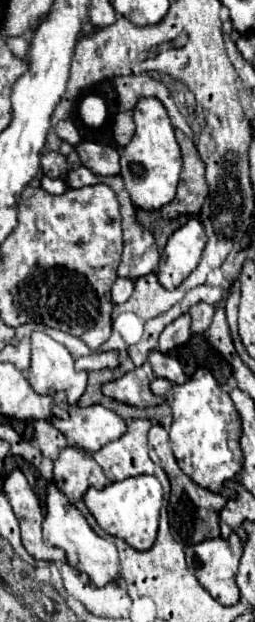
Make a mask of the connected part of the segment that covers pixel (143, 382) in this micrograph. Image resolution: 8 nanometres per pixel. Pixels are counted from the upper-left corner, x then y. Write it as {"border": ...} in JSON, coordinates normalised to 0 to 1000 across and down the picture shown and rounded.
{"border":[[[580,576],[580,580],[561,584],[553,590],[490,600],[475,609],[412,616],[396,625],[420,638],[443,638],[475,648],[529,651],[529,654],[584,654],[584,651],[624,651],[647,645],[639,638],[600,635],[584,625],[584,616],[612,608],[620,606],[608,603]]]}

